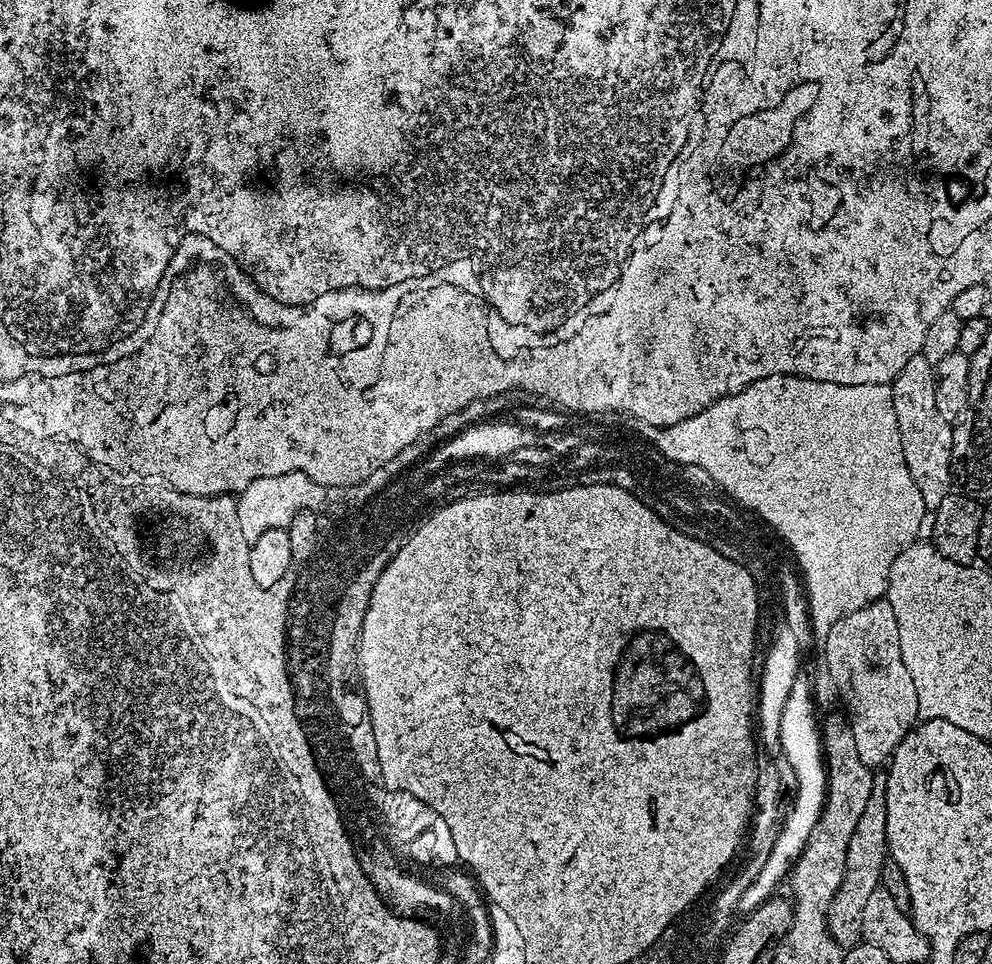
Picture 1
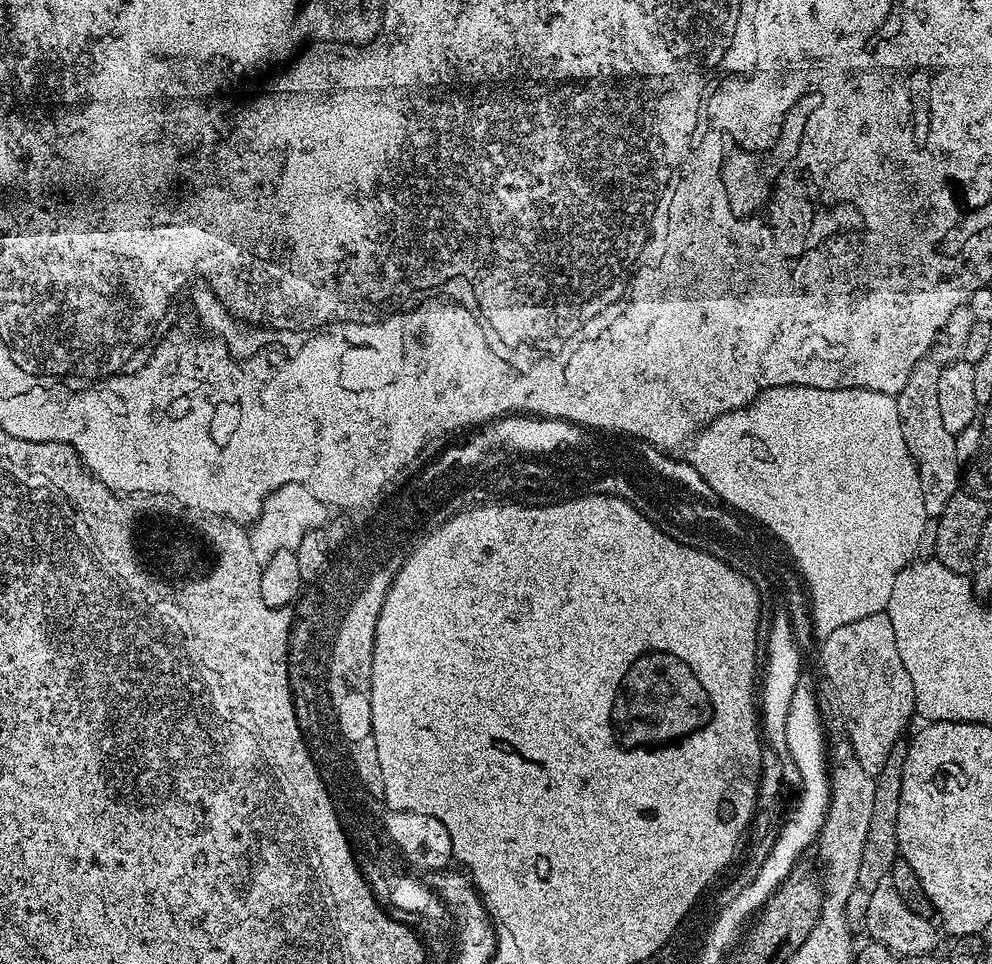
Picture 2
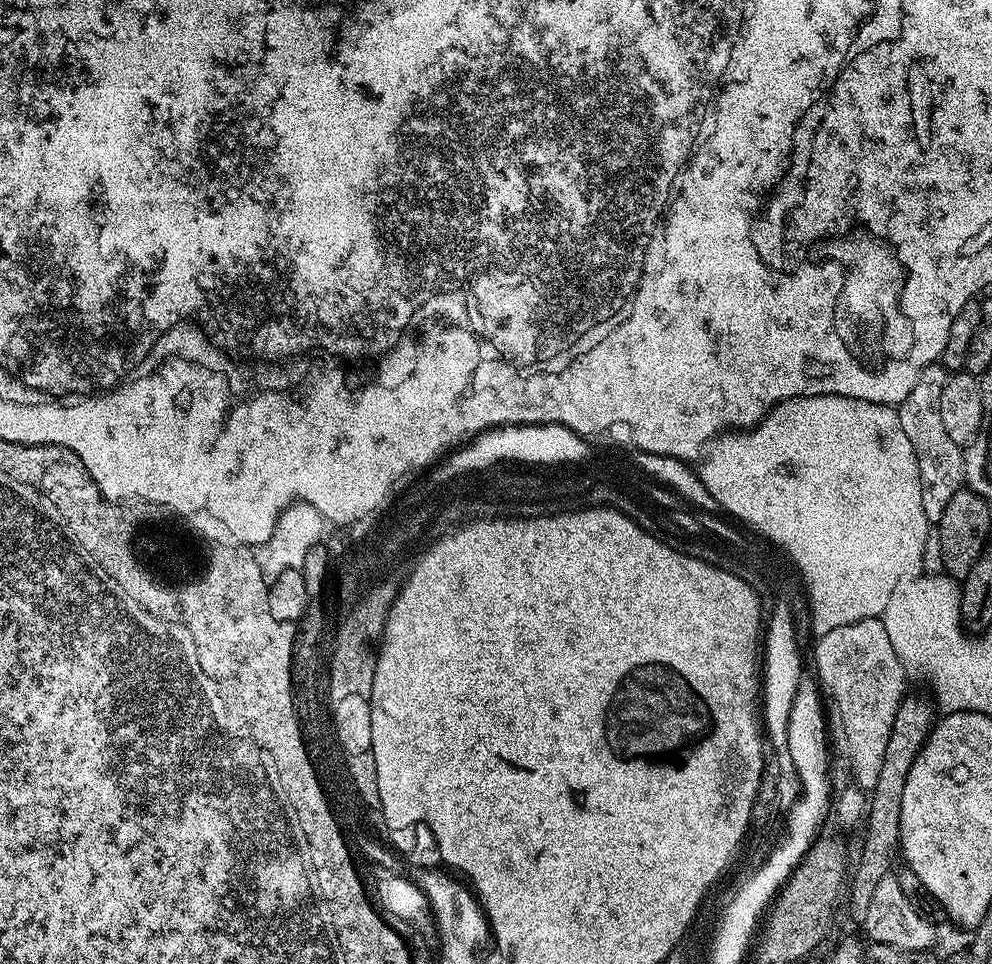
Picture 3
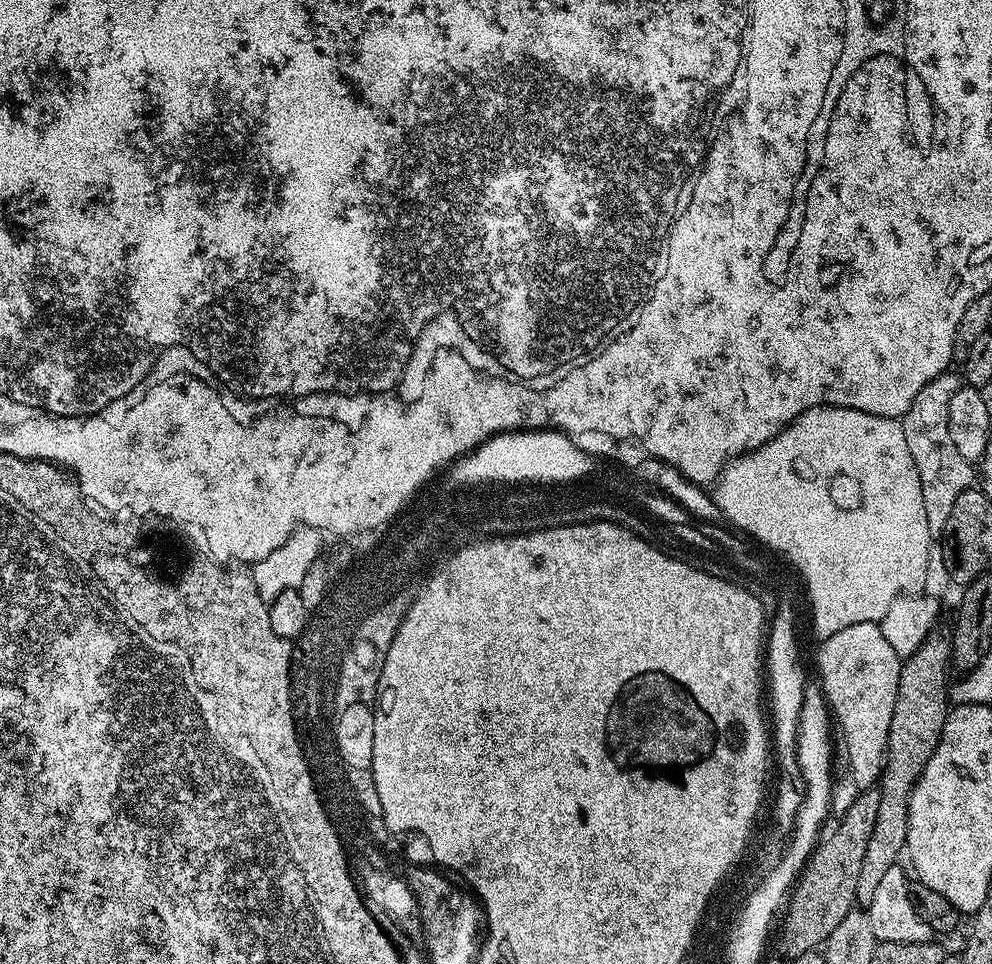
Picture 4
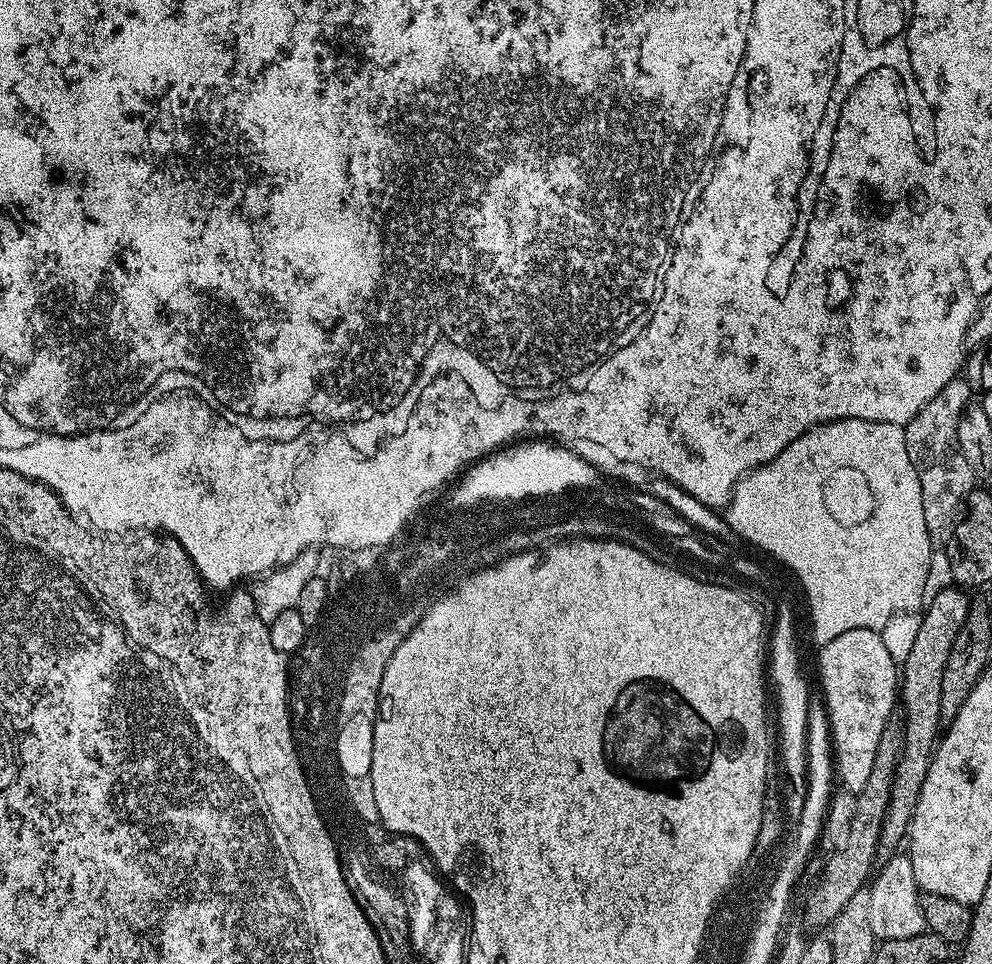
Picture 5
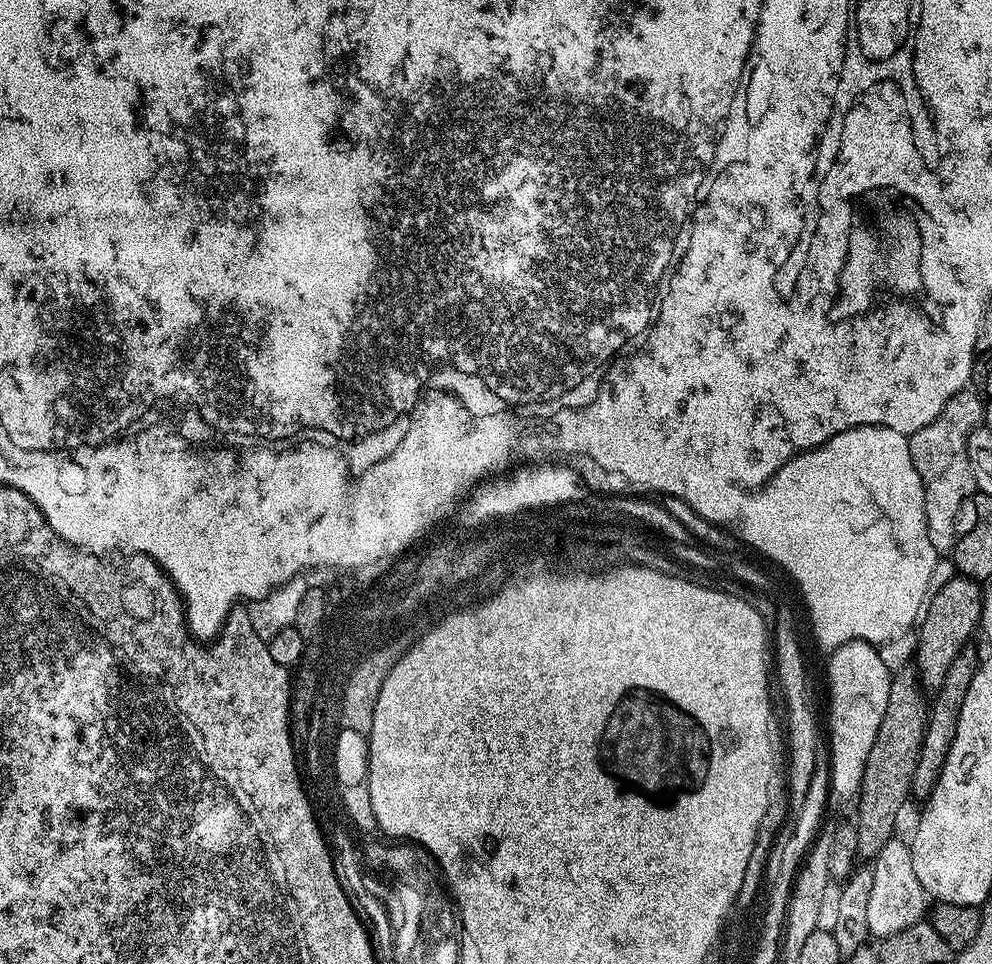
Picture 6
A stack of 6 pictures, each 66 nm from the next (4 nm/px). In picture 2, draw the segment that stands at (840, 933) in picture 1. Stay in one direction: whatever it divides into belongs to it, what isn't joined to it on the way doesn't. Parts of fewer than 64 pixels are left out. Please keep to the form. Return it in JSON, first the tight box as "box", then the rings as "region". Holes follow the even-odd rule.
{"box":[846,742,908,930],"region":[[[901,742],[890,750],[890,758],[880,768],[880,773],[874,777],[874,814],[870,817],[870,828],[866,834],[862,858],[858,866],[858,878],[850,898],[846,902],[846,922],[853,930],[864,928],[866,906],[870,906],[870,894],[874,894],[874,886],[882,882],[882,878],[889,876],[892,864],[898,857],[896,846],[896,823],[898,822],[898,802],[900,801],[900,775],[904,765],[904,755],[908,749],[907,743]]]}

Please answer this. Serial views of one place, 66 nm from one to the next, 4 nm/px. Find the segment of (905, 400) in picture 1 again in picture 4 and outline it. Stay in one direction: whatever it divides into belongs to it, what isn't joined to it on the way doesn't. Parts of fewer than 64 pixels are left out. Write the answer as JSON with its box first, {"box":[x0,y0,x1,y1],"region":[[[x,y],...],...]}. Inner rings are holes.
{"box":[902,370,973,538],"region":[[[949,370],[934,378],[922,390],[918,390],[918,398],[906,410],[902,417],[906,446],[910,446],[910,458],[914,458],[914,466],[918,466],[918,482],[922,482],[922,506],[926,509],[926,526],[930,526],[930,534],[934,538],[944,536],[944,527],[950,519],[954,501],[958,494],[973,487],[973,461],[962,458],[950,438],[948,411],[950,398],[958,394],[962,386],[962,376],[959,371]]]}

